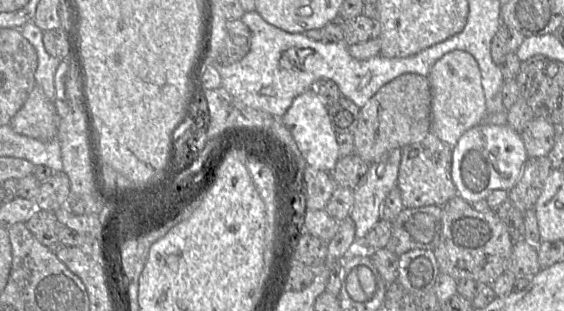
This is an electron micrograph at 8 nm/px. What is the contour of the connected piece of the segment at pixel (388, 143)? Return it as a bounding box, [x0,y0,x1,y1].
[353,73,432,163]

